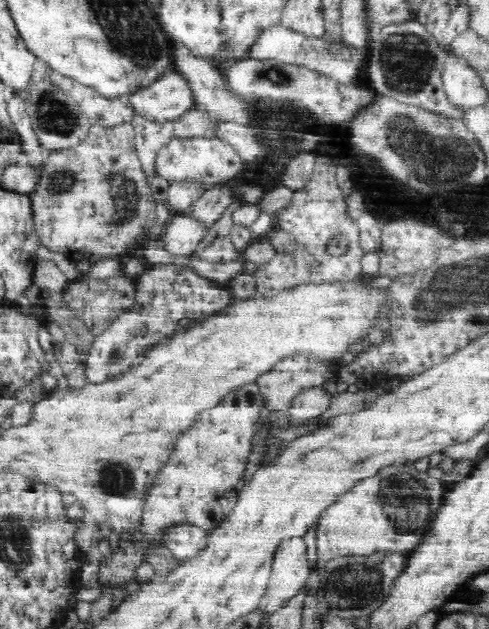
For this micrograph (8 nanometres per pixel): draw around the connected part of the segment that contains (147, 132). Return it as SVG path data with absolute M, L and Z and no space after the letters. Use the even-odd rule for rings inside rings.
M139 115L133 116L130 123L136 132L139 159L141 159L148 177L151 178L156 174L157 155L171 138L171 125L158 125L139 117Z

